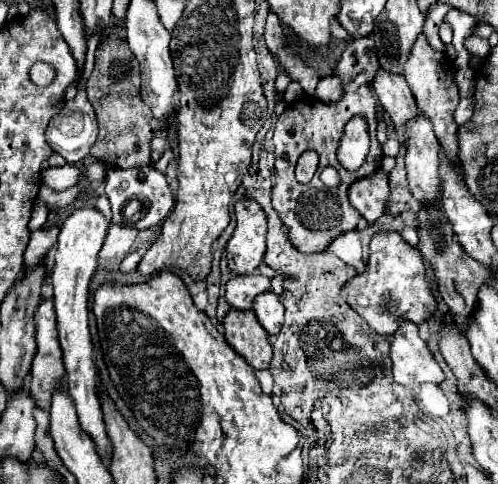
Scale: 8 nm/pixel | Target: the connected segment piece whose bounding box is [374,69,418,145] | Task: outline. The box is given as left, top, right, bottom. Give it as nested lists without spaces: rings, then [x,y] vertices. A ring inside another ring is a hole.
[[[380,69],[378,75],[374,77],[374,91],[376,91],[384,111],[394,121],[400,143],[406,145],[406,139],[408,139],[406,137],[406,123],[418,115],[414,95],[412,95],[410,87],[406,85],[406,79]]]

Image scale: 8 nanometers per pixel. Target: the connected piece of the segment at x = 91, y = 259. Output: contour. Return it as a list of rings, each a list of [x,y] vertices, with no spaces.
[[[84,207],[74,211],[62,225],[56,245],[56,263],[52,269],[52,287],[54,287],[54,309],[56,309],[56,327],[60,347],[64,351],[64,365],[66,365],[66,381],[68,381],[68,395],[74,399],[78,423],[80,427],[92,437],[98,455],[108,461],[112,457],[112,443],[106,435],[102,405],[98,395],[98,369],[94,363],[94,347],[88,329],[88,283],[92,273],[98,265],[98,253],[102,249],[106,237],[108,221],[106,217],[94,209]]]

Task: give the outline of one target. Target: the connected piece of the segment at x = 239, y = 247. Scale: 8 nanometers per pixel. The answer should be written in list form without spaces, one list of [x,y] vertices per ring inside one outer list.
[[[238,199],[234,205],[236,229],[226,245],[228,267],[234,275],[258,269],[266,251],[266,215],[254,199]]]

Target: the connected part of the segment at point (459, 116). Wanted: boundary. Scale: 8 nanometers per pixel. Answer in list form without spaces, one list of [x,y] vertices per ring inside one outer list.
[[[462,99],[456,107],[454,119],[458,121],[458,125],[466,125],[466,123],[470,123],[472,113],[474,113],[474,101],[472,99]]]

